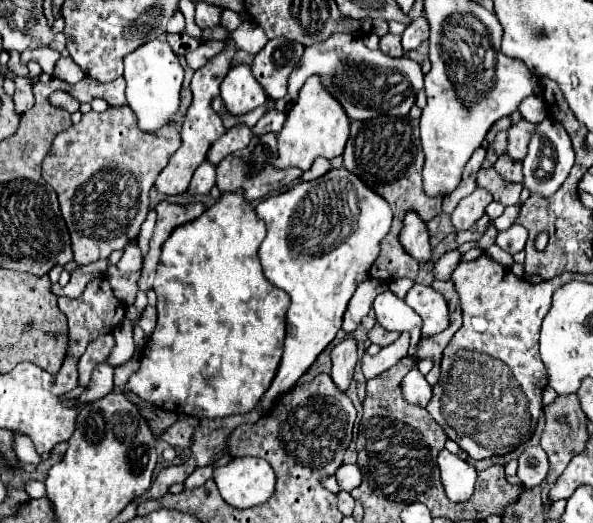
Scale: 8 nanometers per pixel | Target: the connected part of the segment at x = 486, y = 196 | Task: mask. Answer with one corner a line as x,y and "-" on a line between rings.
475,189
471,195
467,195
465,199
459,201
459,205
455,207
455,211
451,213
451,225
457,231
465,231
471,229
475,225
475,221
485,213
485,207
493,201
491,193
485,189

